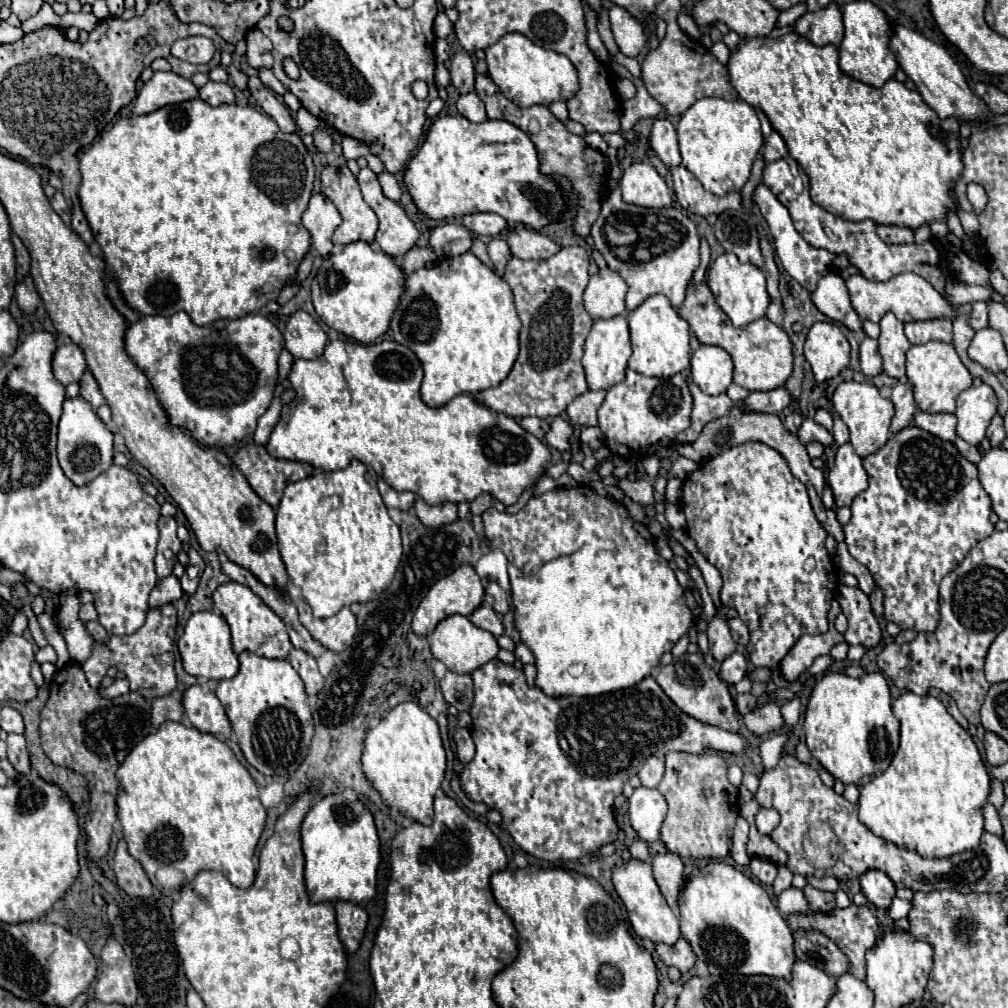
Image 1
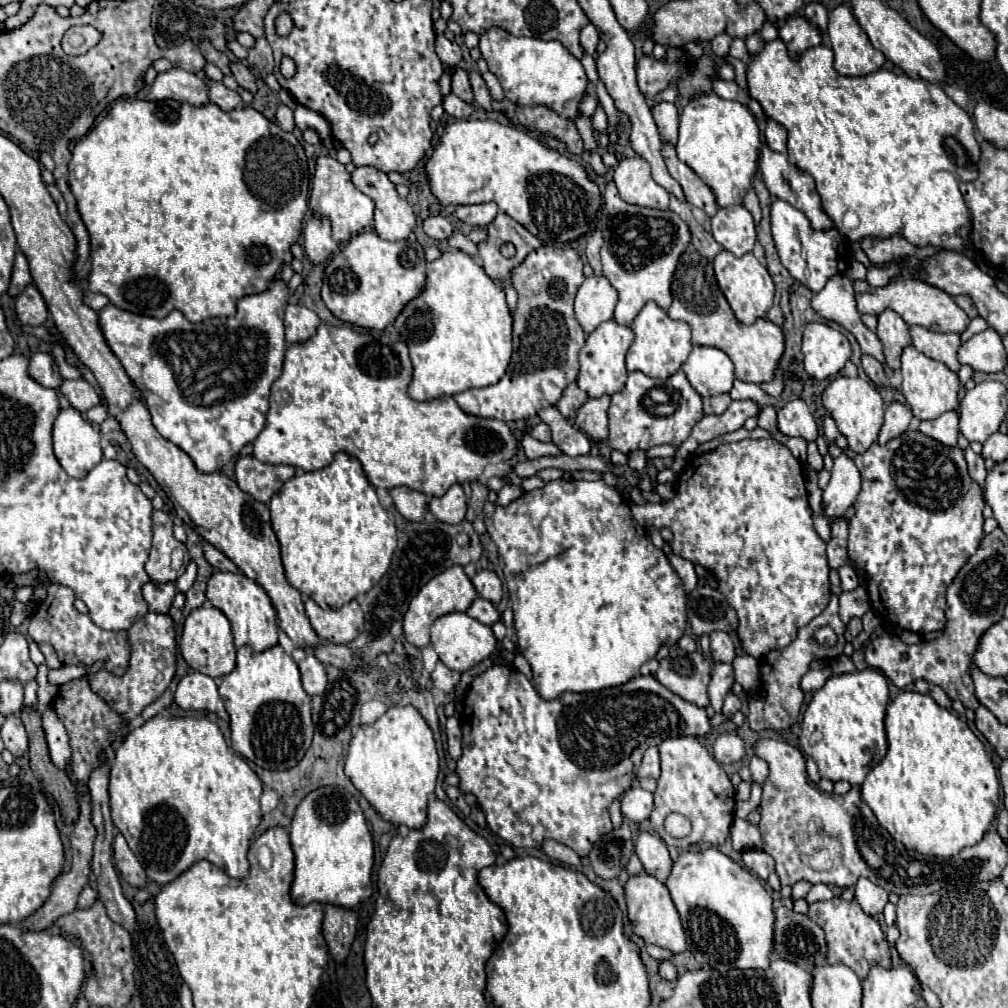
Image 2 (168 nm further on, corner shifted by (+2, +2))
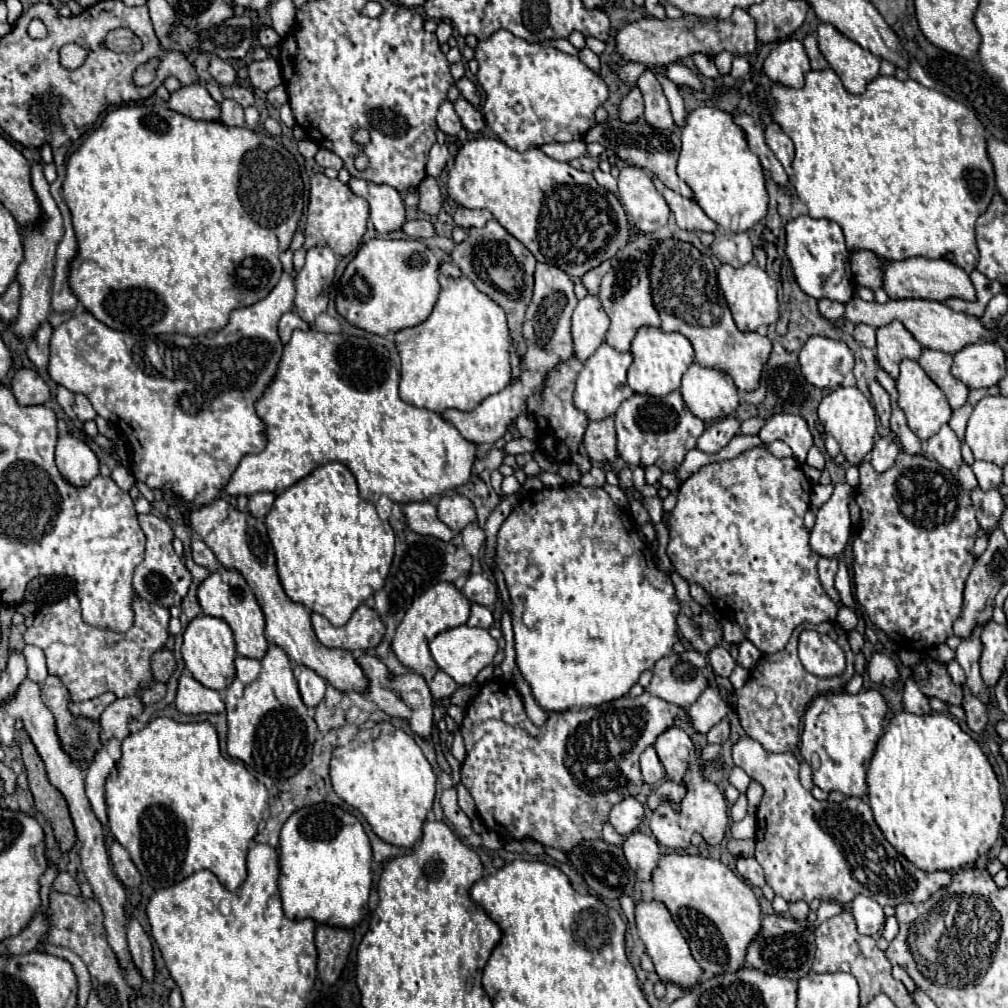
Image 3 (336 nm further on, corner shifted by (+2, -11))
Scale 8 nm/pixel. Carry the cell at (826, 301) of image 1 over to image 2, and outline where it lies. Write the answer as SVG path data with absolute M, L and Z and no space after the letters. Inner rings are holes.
M842 274L830 278L830 282L820 292L814 294L812 308L822 318L832 320L832 322L844 326L848 332L852 332L856 336L856 340L860 342L862 352L868 356L874 356L884 366L884 372L888 376L892 376L892 368L888 368L884 362L882 344L880 344L878 336L874 332L870 332L860 320L860 314L858 314L856 302L854 302L852 280L848 280Z

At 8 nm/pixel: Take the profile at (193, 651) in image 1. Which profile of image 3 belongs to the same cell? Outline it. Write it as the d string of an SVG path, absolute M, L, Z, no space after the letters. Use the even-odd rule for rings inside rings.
M200 615L190 621L190 625L184 631L184 645L182 645L182 657L186 663L186 669L192 673L196 681L200 681L208 689L226 689L234 681L234 637L230 627L216 617Z

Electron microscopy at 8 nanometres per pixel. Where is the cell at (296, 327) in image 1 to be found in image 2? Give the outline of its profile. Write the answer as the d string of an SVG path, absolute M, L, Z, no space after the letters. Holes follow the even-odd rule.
M288 304L286 316L284 316L284 328L286 328L286 342L304 342L314 334L314 326L318 326L320 318L314 310L306 306Z

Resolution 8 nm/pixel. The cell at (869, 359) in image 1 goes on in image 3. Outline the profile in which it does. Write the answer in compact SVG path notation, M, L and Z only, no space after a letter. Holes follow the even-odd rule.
M878 381L870 383L870 393L872 393L872 403L874 403L874 409L880 417L880 421L888 427L888 419L890 419L890 397L888 397L888 393L882 389L882 385Z

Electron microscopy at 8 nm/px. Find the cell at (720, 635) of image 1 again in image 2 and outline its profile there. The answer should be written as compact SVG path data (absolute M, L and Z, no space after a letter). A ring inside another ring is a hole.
M714 632L710 634L710 646L712 646L712 658L714 662L732 662L736 656L736 646L730 634L726 632Z

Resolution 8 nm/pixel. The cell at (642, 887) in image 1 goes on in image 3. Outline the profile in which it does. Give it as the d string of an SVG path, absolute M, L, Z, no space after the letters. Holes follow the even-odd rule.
M640 901L636 905L636 931L638 931L638 937L642 939L642 943L646 947L646 955L654 961L654 967L656 967L656 973L660 979L678 983L682 987L692 987L698 983L702 969L694 961L686 939L682 937L680 929L676 927L676 923L674 923L674 919L672 919L672 915L664 903Z

